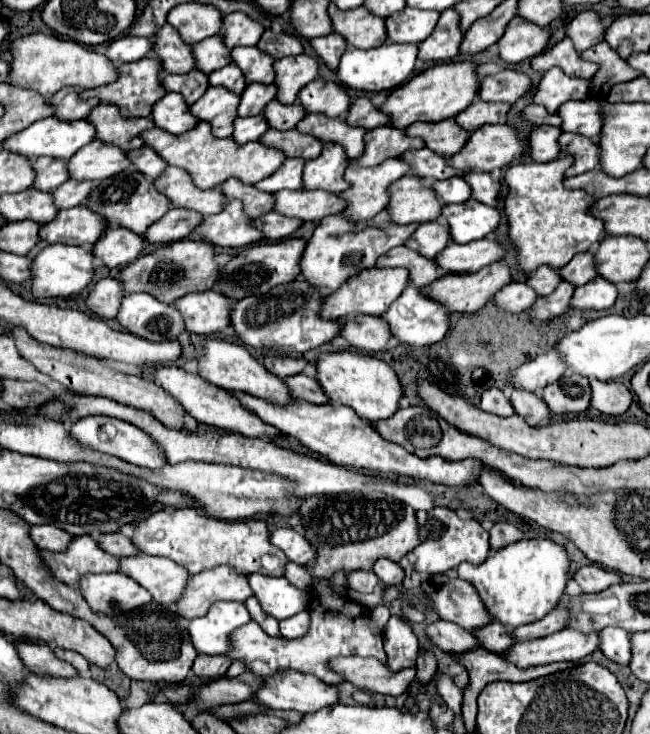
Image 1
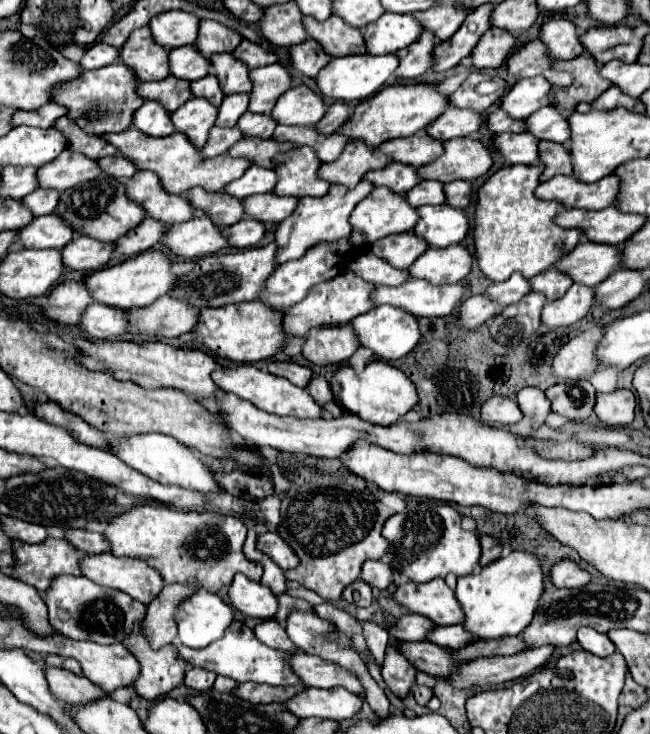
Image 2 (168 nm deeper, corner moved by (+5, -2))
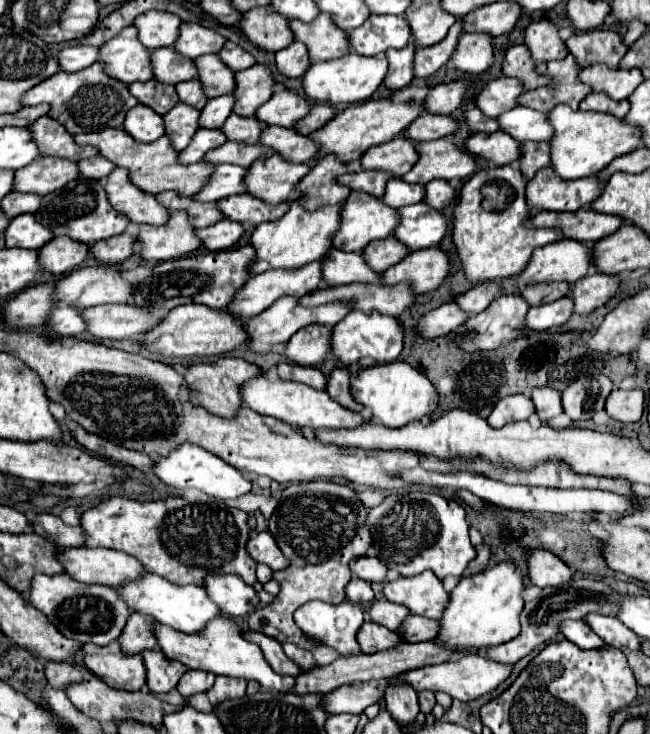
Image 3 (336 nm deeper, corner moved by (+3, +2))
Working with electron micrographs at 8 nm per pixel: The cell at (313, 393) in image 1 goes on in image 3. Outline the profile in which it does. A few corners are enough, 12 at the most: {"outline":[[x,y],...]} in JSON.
{"outline":[[346,368],[330,372],[326,390],[340,406],[362,412],[350,394],[350,374]]}

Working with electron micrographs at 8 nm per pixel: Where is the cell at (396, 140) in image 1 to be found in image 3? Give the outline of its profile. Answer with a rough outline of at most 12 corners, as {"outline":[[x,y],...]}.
{"outline":[[326,154],[300,180],[308,210],[344,202],[336,178],[352,168]]}

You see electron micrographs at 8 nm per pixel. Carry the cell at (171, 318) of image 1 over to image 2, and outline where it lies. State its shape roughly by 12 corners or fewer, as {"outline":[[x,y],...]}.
{"outline":[[94,302],[78,328],[96,340],[126,334],[122,310]]}

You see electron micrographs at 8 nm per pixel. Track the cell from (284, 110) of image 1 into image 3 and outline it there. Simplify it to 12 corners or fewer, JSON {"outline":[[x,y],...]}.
{"outline":[[232,114],[222,126],[228,140],[256,144],[262,124]]}

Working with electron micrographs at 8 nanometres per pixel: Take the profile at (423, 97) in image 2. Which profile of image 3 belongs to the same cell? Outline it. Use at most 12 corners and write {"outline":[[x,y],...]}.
{"outline":[[368,100],[310,134],[320,158],[354,162],[394,140],[422,102]]}

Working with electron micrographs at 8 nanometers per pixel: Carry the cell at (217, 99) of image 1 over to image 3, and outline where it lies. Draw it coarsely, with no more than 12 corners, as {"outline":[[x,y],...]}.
{"outline":[[176,104],[164,114],[166,134],[184,150],[200,128],[200,110]]}

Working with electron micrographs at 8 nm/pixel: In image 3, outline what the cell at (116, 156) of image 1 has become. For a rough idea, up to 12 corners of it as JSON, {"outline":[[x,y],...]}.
{"outline":[[44,156],[16,170],[18,192],[46,196],[78,178],[76,162]]}

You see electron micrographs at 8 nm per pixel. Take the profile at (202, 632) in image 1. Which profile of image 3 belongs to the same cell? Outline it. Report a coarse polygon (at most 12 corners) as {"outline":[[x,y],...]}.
{"outline":[[156,574],[120,586],[134,612],[186,634],[220,614],[204,586]]}

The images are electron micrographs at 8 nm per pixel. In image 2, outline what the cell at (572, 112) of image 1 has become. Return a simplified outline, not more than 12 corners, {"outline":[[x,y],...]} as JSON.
{"outline":[[552,106],[524,118],[538,140],[568,144],[568,118]]}

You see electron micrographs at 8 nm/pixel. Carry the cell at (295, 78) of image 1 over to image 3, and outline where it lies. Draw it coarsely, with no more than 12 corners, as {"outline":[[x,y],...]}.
{"outline":[[264,64],[236,74],[240,116],[254,116],[274,94],[274,76]]}

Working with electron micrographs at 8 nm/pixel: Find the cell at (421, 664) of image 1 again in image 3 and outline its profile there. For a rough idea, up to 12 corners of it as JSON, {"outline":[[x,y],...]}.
{"outline":[[430,690],[418,692],[420,710],[430,714],[436,704],[434,694]]}

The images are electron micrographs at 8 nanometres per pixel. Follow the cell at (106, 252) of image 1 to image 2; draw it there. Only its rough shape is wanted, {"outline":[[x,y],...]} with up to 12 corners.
{"outline":[[74,236],[62,248],[66,270],[98,270],[112,246]]}

